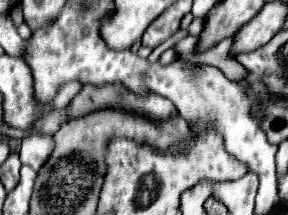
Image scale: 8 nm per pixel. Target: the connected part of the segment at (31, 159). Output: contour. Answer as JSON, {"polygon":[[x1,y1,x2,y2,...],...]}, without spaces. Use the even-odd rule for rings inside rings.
{"polygon":[[28,136,22,140,20,162,38,170,46,162,46,156,50,154,52,146,52,136]]}

